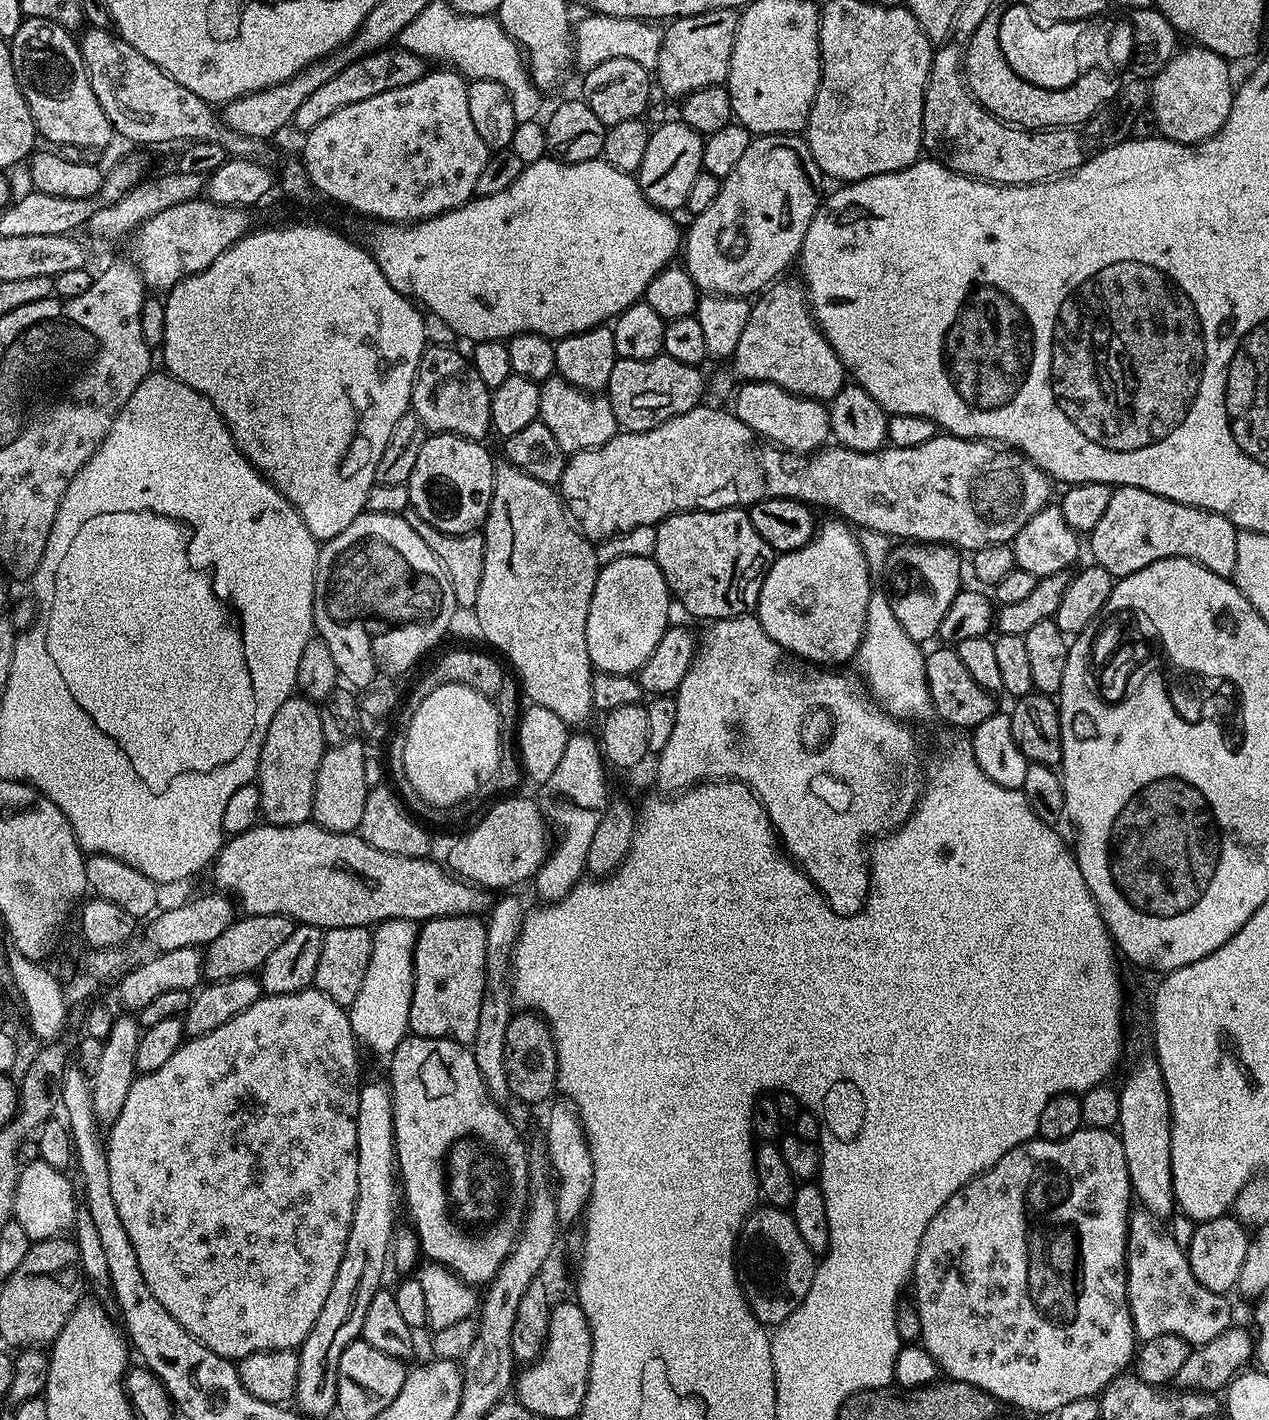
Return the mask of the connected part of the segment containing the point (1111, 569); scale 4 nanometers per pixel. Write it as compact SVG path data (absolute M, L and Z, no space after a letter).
M1120 486L1113 491L1110 503L1106 505L1102 519L1090 534L1092 540L1092 557L1095 563L1106 569L1113 578L1129 576L1146 566L1166 558L1182 558L1193 560L1206 570L1219 576L1231 578L1234 574L1234 562L1238 559L1238 529L1222 514L1207 512L1194 506L1186 506L1182 502L1174 502L1170 498L1162 498L1158 494L1150 494L1150 490L1142 490L1134 486Z

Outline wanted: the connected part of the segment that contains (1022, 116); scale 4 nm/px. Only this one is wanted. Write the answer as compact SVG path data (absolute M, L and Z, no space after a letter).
M996 10L986 14L967 42L962 65L973 98L992 116L997 116L1005 124L1011 120L1027 125L1056 124L1056 121L1083 120L1095 107L1103 109L1109 102L1115 101L1112 84L1101 76L1081 74L1066 89L1040 89L1024 81L1007 65L999 49L999 18L1000 12Z

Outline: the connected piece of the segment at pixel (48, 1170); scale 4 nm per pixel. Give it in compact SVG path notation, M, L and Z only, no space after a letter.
M42 1159L21 1167L18 1174L18 1190L14 1190L12 1215L18 1222L18 1226L26 1230L29 1241L63 1237L67 1233L67 1228L69 1231L75 1225L78 1192L74 1184L72 1189L71 1182L64 1176L67 1175L61 1169L50 1166Z

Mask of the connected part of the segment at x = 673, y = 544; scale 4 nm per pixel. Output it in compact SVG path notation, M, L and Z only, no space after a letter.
M716 508L713 512L702 512L703 510L695 510L692 512L680 512L676 516L668 516L656 525L656 533L658 534L658 542L654 542L654 559L656 565L662 570L664 581L668 583L668 591L676 600L689 612L692 616L697 616L703 622L711 622L714 620L725 620L731 616L747 616L753 611L758 602L758 594L762 590L762 582L766 578L766 574L770 570L774 559L772 547L764 541L762 534L758 534L758 530L754 530L754 522L750 522L747 511L740 508Z

